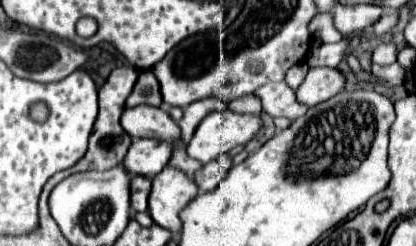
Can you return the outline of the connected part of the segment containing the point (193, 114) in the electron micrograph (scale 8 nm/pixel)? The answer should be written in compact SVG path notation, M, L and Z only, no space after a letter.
M204 98L200 102L194 102L190 104L188 108L184 108L184 116L182 120L178 122L180 130L182 130L182 142L184 146L190 142L194 130L198 128L198 124L202 122L202 118L206 116L206 112L212 112L212 110L224 110L226 104L222 104L218 98Z

